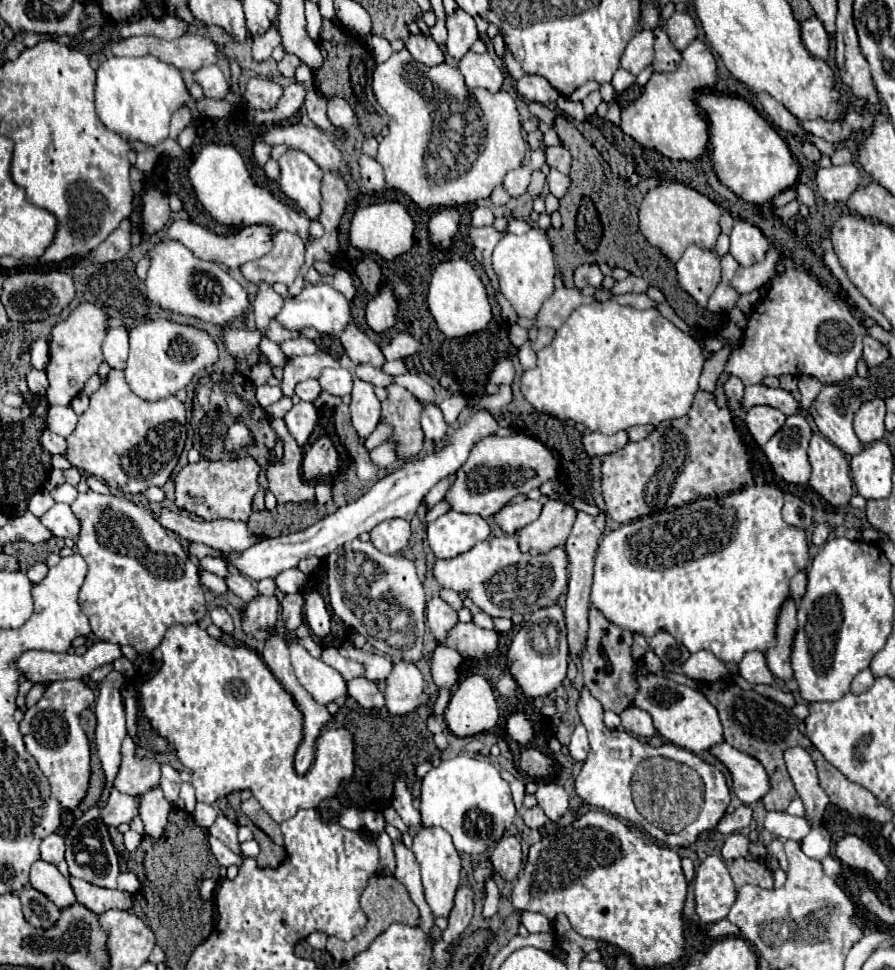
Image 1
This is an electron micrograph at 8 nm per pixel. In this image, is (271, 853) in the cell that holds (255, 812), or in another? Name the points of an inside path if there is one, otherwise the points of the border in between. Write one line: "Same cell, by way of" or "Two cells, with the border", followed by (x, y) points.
Two cells, with the border (252, 825), (256, 825), (258, 828), (261, 828), (269, 837)

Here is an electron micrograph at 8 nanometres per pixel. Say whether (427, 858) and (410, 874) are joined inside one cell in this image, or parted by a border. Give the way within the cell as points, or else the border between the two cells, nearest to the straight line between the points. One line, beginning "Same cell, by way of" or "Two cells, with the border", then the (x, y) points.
Two cells, with the border (409, 846), (412, 849), (412, 852), (414, 853), (414, 856), (416, 857), (418, 864), (420, 865), (421, 881), (423, 884), (424, 896), (435, 918)

